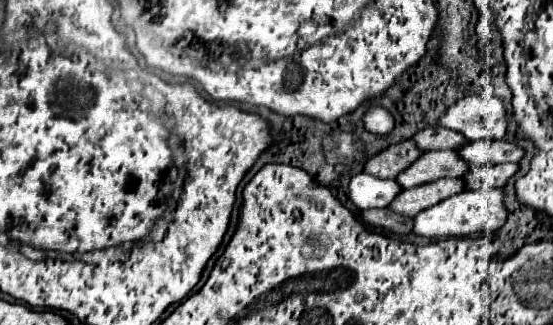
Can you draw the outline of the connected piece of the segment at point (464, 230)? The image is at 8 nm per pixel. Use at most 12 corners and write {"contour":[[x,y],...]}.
{"contour":[[501,189],[463,191],[415,217],[423,237],[495,233]]}

